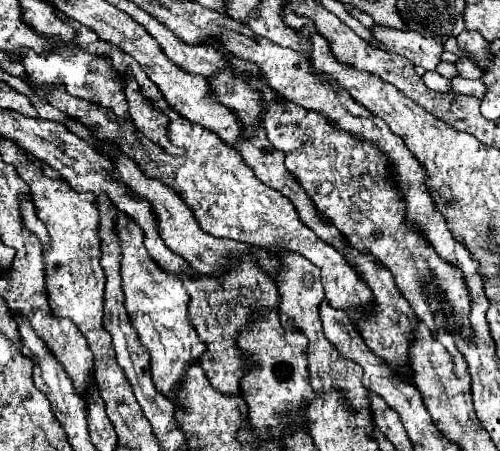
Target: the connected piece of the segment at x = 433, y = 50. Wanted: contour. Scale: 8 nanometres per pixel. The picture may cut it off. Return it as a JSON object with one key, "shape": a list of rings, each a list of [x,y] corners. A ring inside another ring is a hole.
{"shape":[[[380,25],[372,27],[372,37],[382,43],[390,53],[398,53],[410,59],[414,65],[422,65],[426,71],[434,71],[440,63],[440,53],[444,47],[434,39],[426,39],[414,31],[400,29],[382,29]]]}

